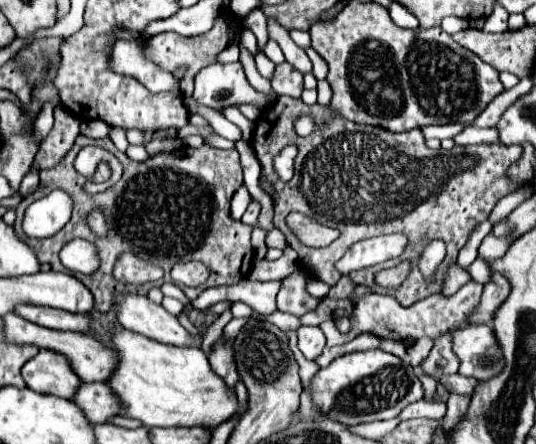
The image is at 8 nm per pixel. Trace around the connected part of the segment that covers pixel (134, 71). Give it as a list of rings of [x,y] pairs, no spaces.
[[[119,39],[113,47],[111,67],[115,73],[137,79],[149,91],[175,91],[179,87],[179,81],[171,73],[163,71],[157,63],[145,57],[141,39]]]

